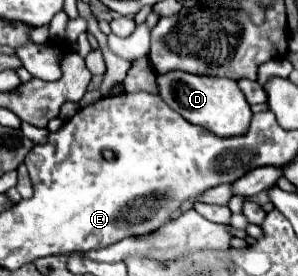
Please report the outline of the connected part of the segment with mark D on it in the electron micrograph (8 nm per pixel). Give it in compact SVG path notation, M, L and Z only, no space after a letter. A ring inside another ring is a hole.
M169 71L167 75L159 75L159 95L163 97L163 101L169 103L171 109L181 113L189 123L201 125L201 127L209 129L211 133L215 133L219 137L245 135L247 129L249 129L251 117L253 117L245 95L237 87L237 81L231 81L231 79L215 79L215 77L207 77L207 75L191 75L191 73L185 73L185 71Z

